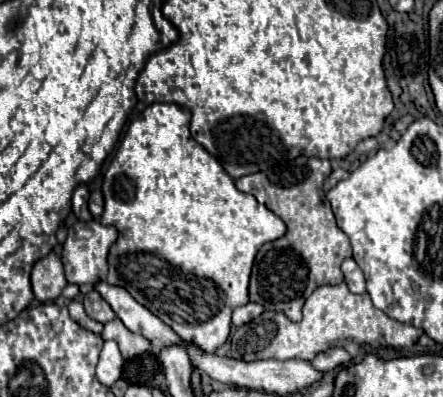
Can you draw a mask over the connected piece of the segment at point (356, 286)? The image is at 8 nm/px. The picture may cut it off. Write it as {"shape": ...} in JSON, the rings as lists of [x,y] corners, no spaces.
{"shape":[[[348,258],[342,264],[342,272],[344,272],[344,282],[348,284],[348,288],[354,294],[364,294],[366,292],[366,278],[364,278],[362,270],[358,268],[358,264],[352,258]]]}

